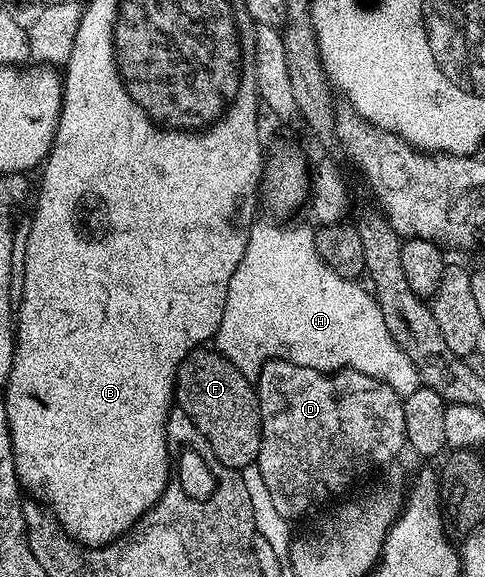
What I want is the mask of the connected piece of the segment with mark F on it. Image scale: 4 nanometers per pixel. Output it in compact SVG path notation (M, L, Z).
M201 346L176 371L175 401L207 440L212 456L227 468L251 467L261 449L260 403L253 381L214 348Z

